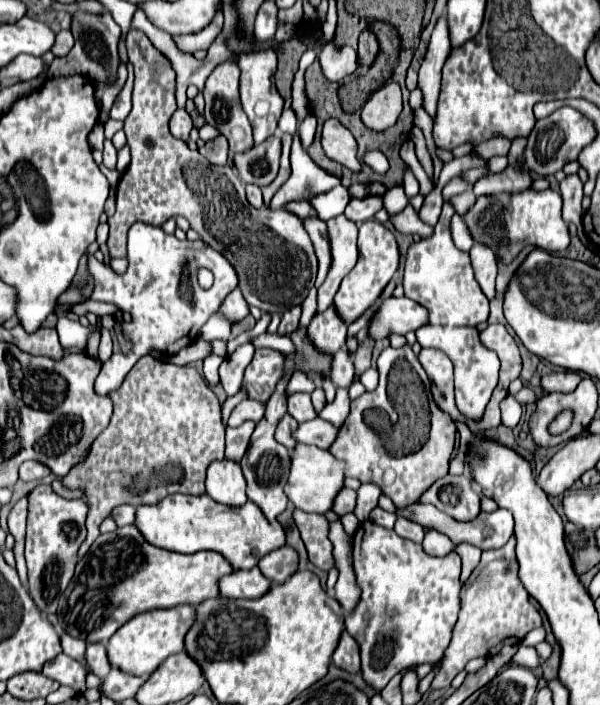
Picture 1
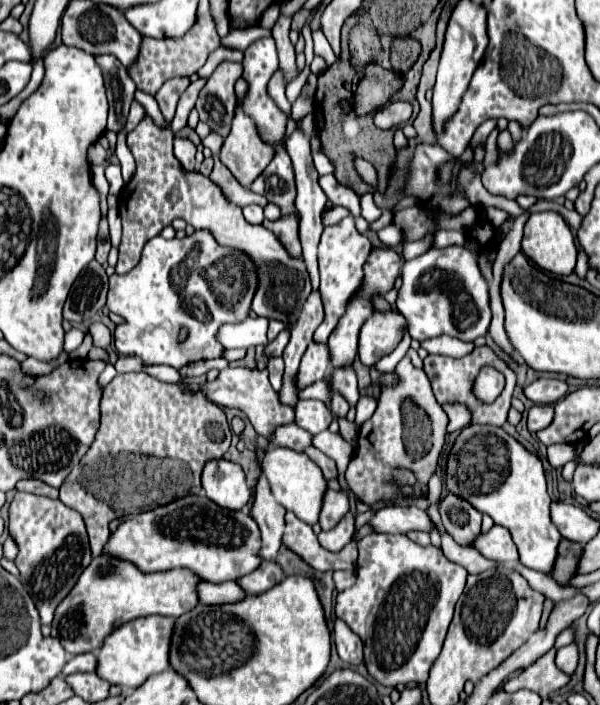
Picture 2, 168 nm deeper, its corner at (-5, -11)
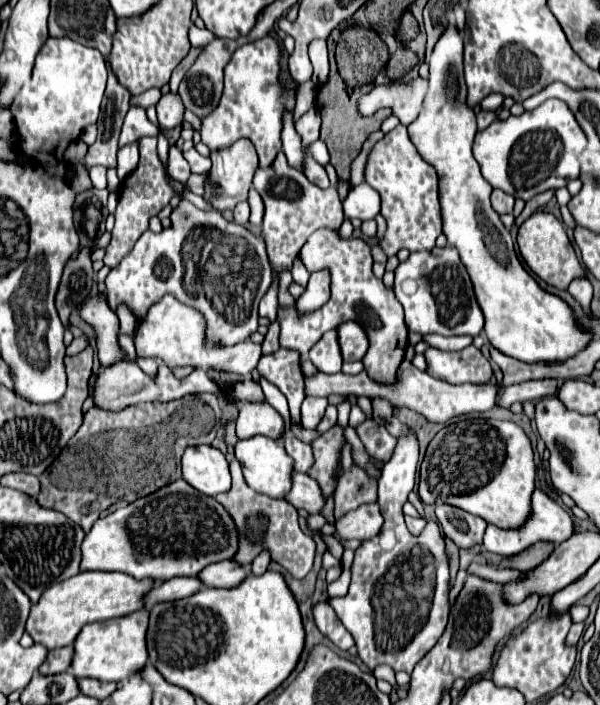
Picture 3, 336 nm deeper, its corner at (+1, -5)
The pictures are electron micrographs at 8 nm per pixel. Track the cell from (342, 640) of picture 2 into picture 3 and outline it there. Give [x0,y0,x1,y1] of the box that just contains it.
[313,602,355,650]

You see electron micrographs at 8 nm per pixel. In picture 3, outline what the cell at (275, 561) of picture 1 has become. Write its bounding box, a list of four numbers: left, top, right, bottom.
[199,560,249,588]

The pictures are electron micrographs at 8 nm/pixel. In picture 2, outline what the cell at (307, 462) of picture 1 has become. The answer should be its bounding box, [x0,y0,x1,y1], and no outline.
[261,448,327,524]

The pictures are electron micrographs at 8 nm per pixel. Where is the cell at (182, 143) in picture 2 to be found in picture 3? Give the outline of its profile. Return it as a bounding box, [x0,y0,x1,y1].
[167,146,191,182]

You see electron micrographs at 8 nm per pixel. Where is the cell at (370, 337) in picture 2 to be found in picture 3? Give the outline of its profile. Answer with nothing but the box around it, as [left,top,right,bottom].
[339,322,369,362]

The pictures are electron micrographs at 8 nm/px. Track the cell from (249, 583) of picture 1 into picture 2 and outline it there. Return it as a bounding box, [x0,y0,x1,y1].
[197,580,245,604]

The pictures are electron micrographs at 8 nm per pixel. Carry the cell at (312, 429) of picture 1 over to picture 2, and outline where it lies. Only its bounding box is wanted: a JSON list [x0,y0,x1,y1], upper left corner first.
[267,422,311,452]

